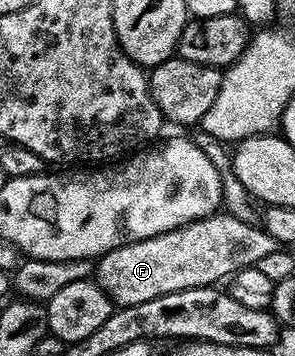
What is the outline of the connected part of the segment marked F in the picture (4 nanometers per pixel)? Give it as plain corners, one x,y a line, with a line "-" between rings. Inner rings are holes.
219,211
152,239
140,239
108,251
97,258
93,280
115,306
148,303
148,299
172,295
172,291
217,286
242,269
257,267
264,255
272,255
272,251
279,249
277,239
268,235
261,224
241,221
226,212

